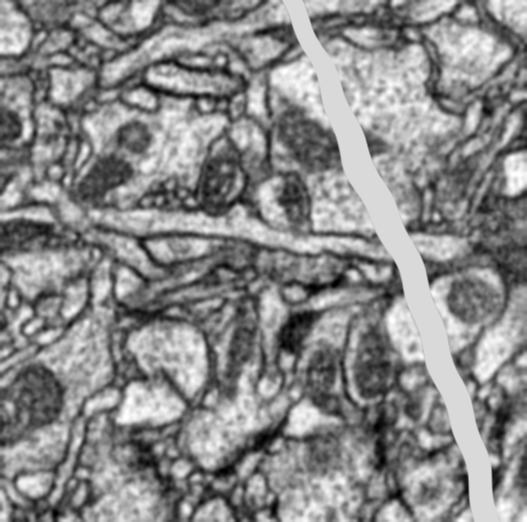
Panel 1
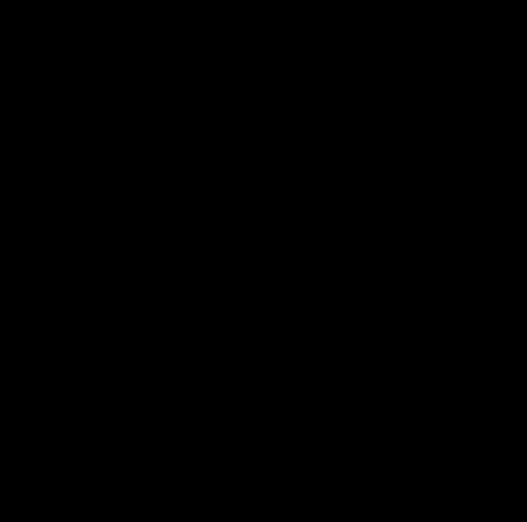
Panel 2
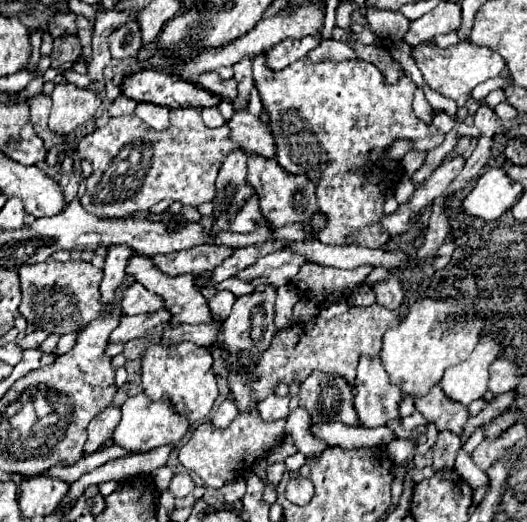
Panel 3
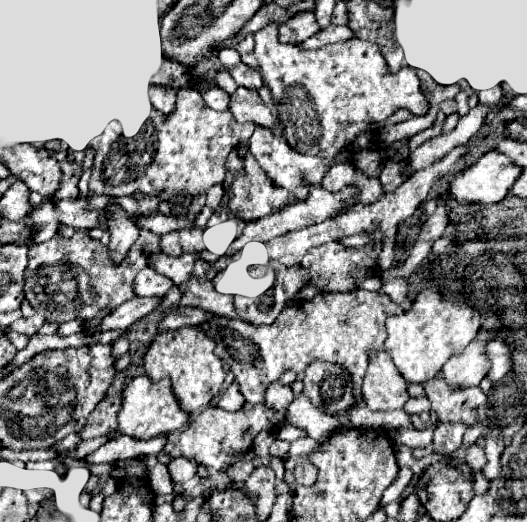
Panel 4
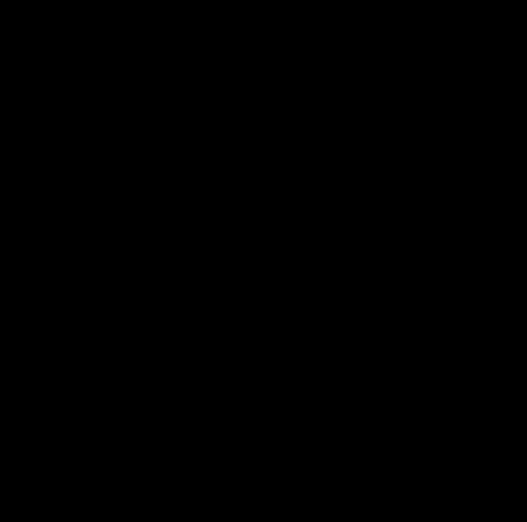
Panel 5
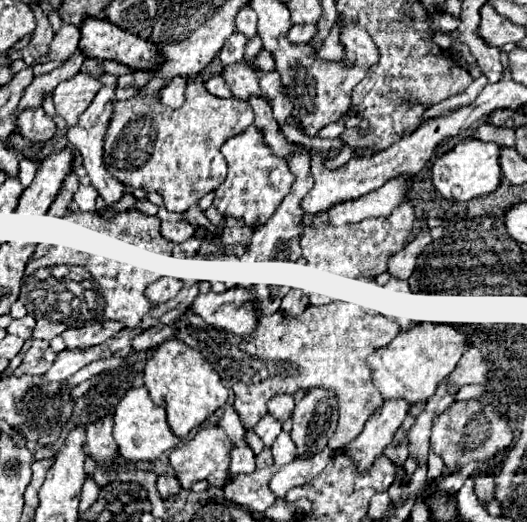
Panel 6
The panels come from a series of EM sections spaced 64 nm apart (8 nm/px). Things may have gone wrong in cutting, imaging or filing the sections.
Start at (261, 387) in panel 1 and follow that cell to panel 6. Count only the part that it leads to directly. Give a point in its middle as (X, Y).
(268, 430)

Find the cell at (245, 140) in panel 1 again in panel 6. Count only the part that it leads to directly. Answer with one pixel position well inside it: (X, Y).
(244, 84)

